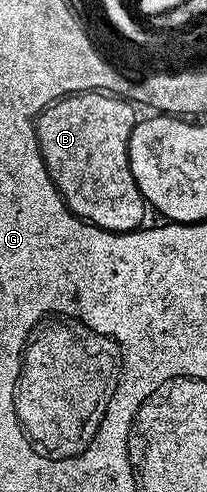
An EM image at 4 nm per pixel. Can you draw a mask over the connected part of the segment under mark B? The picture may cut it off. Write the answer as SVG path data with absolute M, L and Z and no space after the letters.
M83 91L51 103L35 119L38 147L54 186L78 218L101 230L126 233L145 223L148 203L129 164L129 138L138 121L135 110L125 97Z

